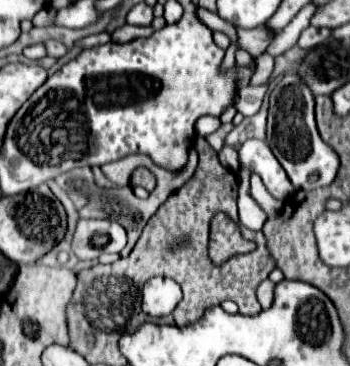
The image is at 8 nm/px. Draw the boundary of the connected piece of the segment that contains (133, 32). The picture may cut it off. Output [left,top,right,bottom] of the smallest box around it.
[111,25,153,43]

